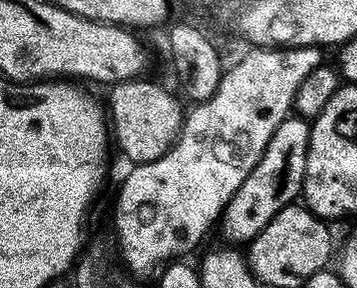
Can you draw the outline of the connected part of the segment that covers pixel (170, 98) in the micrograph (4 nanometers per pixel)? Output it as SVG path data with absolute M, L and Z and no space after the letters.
M148 79L124 80L121 84L111 85L109 92L112 93L106 99L111 139L132 166L154 162L169 152L180 137L180 128L184 125L186 115L185 105L176 101L174 93L167 92L162 85Z

